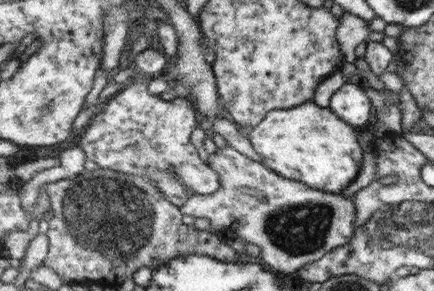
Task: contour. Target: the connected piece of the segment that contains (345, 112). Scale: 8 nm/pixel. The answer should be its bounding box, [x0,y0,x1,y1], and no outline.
[328,81,370,128]

